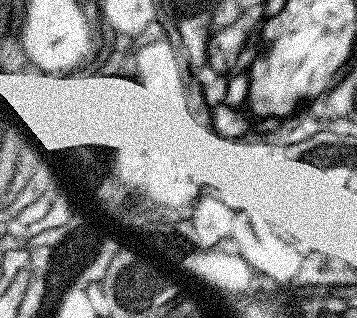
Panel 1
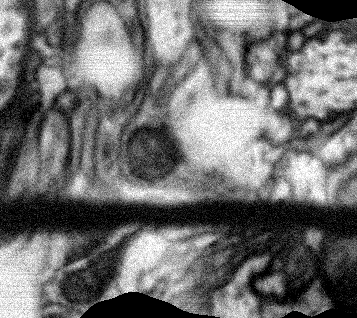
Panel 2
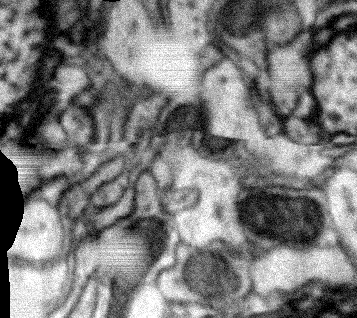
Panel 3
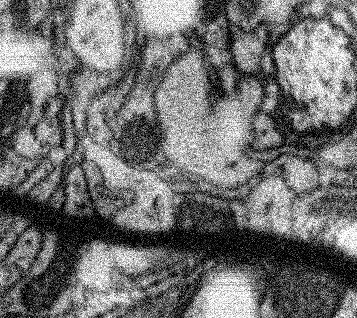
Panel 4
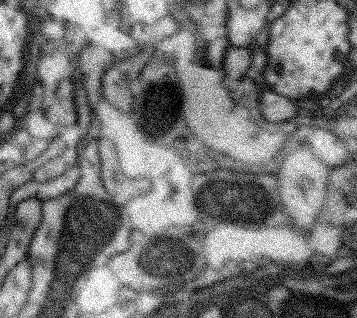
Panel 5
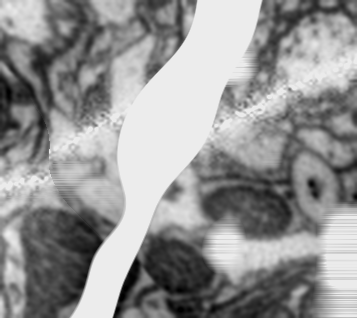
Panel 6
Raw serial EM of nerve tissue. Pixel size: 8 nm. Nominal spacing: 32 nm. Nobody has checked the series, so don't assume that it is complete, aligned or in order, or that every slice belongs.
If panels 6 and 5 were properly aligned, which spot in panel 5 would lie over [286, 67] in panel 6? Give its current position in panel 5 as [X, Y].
[277, 50]

